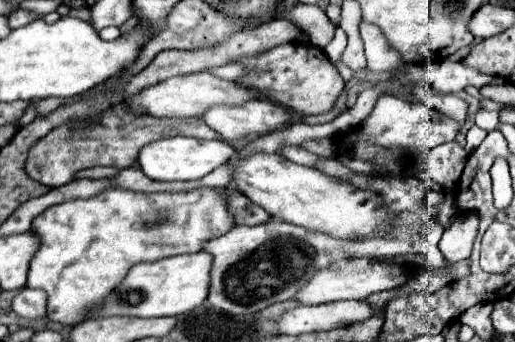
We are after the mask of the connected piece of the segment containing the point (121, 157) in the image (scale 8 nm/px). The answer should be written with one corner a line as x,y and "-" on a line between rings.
114,105
110,111
106,111
100,117
98,123
94,123
94,127
72,129
70,125
64,125
64,127
50,131
44,139
40,139
34,147
30,147
30,155
26,159
26,173
42,185
60,187
72,181
72,177
78,171
90,169
96,165
126,169
136,161
138,151
144,145
164,139
164,137
176,137
176,135
196,137
196,139
218,139
220,137
214,129
210,129
198,117
188,117
188,119
154,119
150,115
136,117
128,113
122,105

